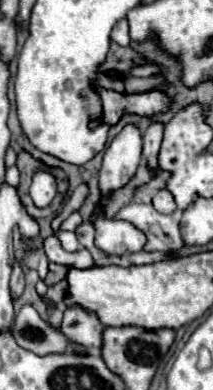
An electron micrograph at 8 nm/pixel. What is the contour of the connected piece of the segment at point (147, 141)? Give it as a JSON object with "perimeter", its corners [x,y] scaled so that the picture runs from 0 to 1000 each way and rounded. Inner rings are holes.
{"perimeter":[[[709,315],[690,336],[671,341],[671,403],[700,423],[709,449],[728,449],[737,428],[737,377],[756,372],[756,346],[765,346],[765,315]]]}

